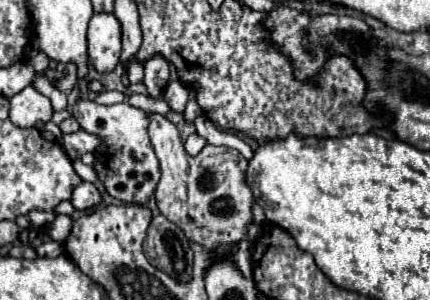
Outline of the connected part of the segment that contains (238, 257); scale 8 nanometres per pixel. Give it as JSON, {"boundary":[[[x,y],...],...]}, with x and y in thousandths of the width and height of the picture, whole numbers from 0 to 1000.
{"boundary":[[[565,797],[565,803],[551,810],[551,837],[542,850],[542,870],[560,897],[560,910],[570,910],[570,923],[584,923],[584,870],[579,870],[579,857],[584,857],[584,803]]]}

